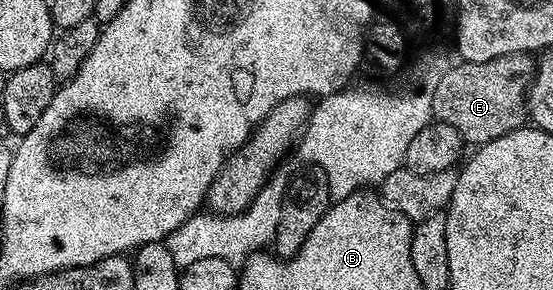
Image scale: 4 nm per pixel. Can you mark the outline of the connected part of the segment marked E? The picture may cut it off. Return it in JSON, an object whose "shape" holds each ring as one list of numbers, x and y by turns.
{"shape":[[514,53,489,59,489,63,469,63,463,61,452,64,447,72,440,75,431,89,431,115,434,120,448,121,462,135,468,146,478,147,493,139,501,139,509,131,520,128,525,121,527,91,531,87,531,78,535,74,536,62,532,54]]}

